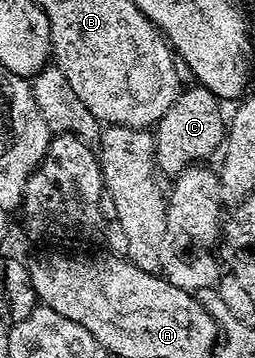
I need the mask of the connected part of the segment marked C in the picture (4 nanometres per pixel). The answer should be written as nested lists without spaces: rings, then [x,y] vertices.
[[[192,86],[178,94],[171,109],[167,109],[167,113],[163,113],[163,117],[155,124],[155,167],[158,172],[166,171],[169,177],[176,177],[190,165],[205,161],[213,150],[216,152],[222,146],[225,138],[227,123],[223,115],[221,119],[217,96],[203,86]]]

